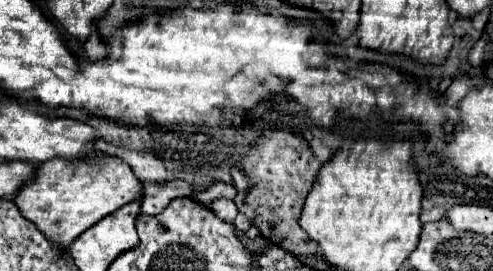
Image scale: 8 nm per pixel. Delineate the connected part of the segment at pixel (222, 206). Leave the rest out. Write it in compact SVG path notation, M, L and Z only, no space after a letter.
M214 198L212 200L212 204L210 204L210 208L222 218L222 220L226 220L226 222L234 222L234 218L236 218L236 214L238 214L238 208L236 208L236 204L234 204L234 200L228 200L228 198Z

